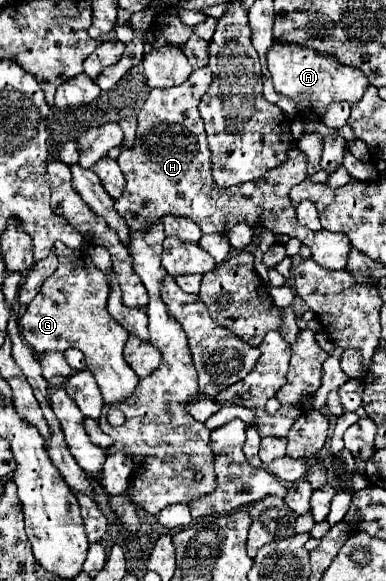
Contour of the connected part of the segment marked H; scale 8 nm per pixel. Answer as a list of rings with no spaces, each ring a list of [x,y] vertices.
[[[207,67],[197,69],[191,73],[191,77],[179,85],[179,87],[165,87],[165,89],[151,89],[141,113],[139,113],[139,127],[137,127],[137,141],[131,149],[123,149],[117,163],[127,179],[125,191],[123,195],[115,201],[115,211],[125,219],[125,223],[129,225],[129,229],[133,233],[141,233],[145,235],[149,225],[153,225],[157,219],[165,217],[165,215],[177,215],[177,217],[189,217],[193,219],[199,227],[201,233],[227,233],[233,225],[237,223],[247,223],[251,227],[267,227],[271,231],[275,231],[275,235],[285,233],[289,237],[297,237],[301,243],[309,245],[313,249],[313,259],[329,269],[345,269],[347,265],[347,253],[351,249],[351,243],[347,239],[345,233],[331,233],[327,229],[319,229],[319,231],[311,231],[307,227],[303,227],[297,221],[295,215],[295,207],[291,205],[289,199],[289,191],[293,185],[301,183],[307,179],[307,159],[301,151],[297,151],[297,147],[293,147],[293,151],[289,151],[289,159],[285,161],[285,165],[279,165],[271,171],[267,171],[263,177],[243,183],[243,185],[235,185],[229,189],[221,189],[215,185],[213,177],[211,177],[211,157],[209,157],[209,145],[207,145],[207,133],[203,127],[203,121],[199,117],[199,101],[201,97],[207,93],[211,85],[211,71]]]

